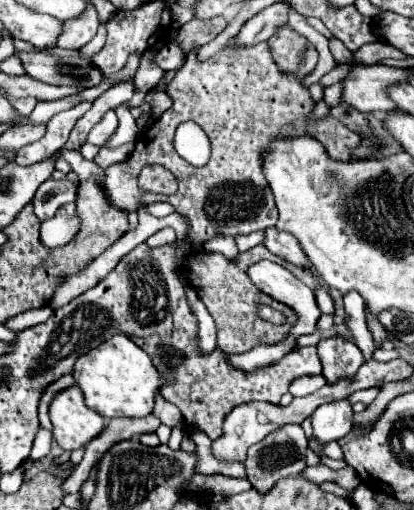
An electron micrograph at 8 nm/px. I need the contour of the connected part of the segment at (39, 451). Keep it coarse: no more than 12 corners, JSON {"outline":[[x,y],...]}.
{"outline":[[39,429],[29,459],[39,461],[51,451],[53,435]]}

